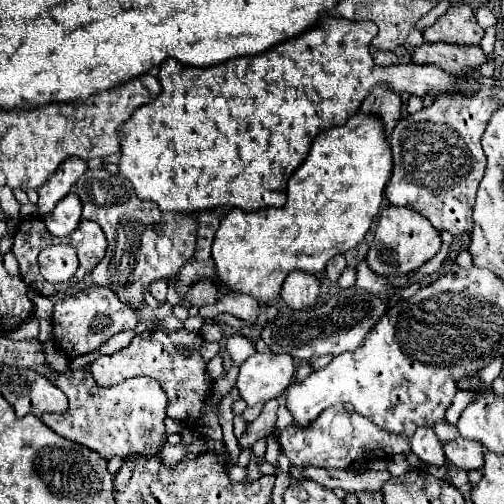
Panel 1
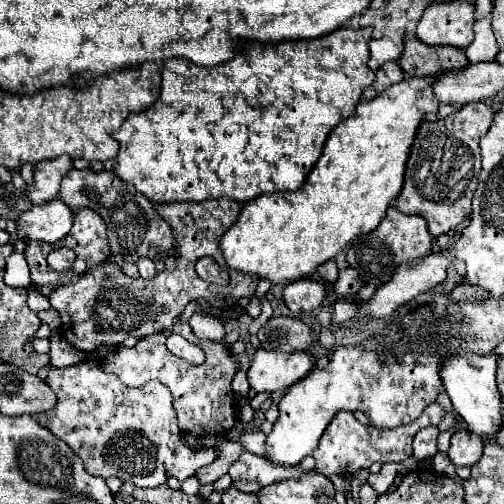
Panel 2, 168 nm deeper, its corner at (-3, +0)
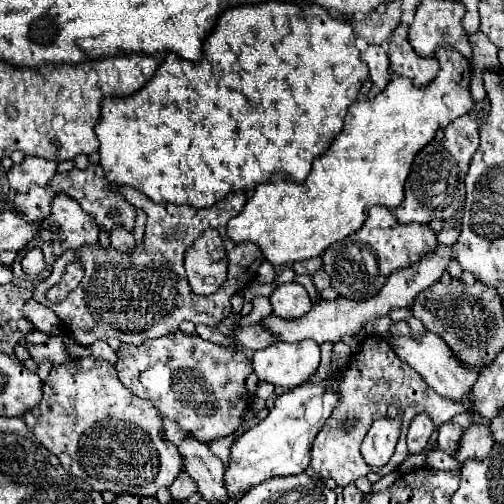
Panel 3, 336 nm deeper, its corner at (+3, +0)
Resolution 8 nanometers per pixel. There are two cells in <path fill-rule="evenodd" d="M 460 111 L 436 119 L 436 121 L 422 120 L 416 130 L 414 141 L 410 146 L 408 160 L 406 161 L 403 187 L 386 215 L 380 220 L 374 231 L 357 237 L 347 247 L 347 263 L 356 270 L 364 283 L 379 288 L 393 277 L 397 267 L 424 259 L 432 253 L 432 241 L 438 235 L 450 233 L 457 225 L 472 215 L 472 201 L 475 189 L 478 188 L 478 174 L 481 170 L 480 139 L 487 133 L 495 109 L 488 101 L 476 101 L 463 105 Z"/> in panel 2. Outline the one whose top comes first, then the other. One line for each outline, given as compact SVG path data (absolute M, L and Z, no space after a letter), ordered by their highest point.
M488 101L463 106L448 117L421 121L410 146L402 190L392 202L402 214L420 215L426 219L434 238L449 234L472 215L472 201L481 170L480 139L490 128L495 112Z
M392 205L387 209L386 215L374 231L357 237L347 247L346 259L349 267L356 270L365 284L379 288L393 277L397 267L402 263L424 259L430 255L433 252L432 241L434 237L428 230L426 219L420 215L402 214Z

